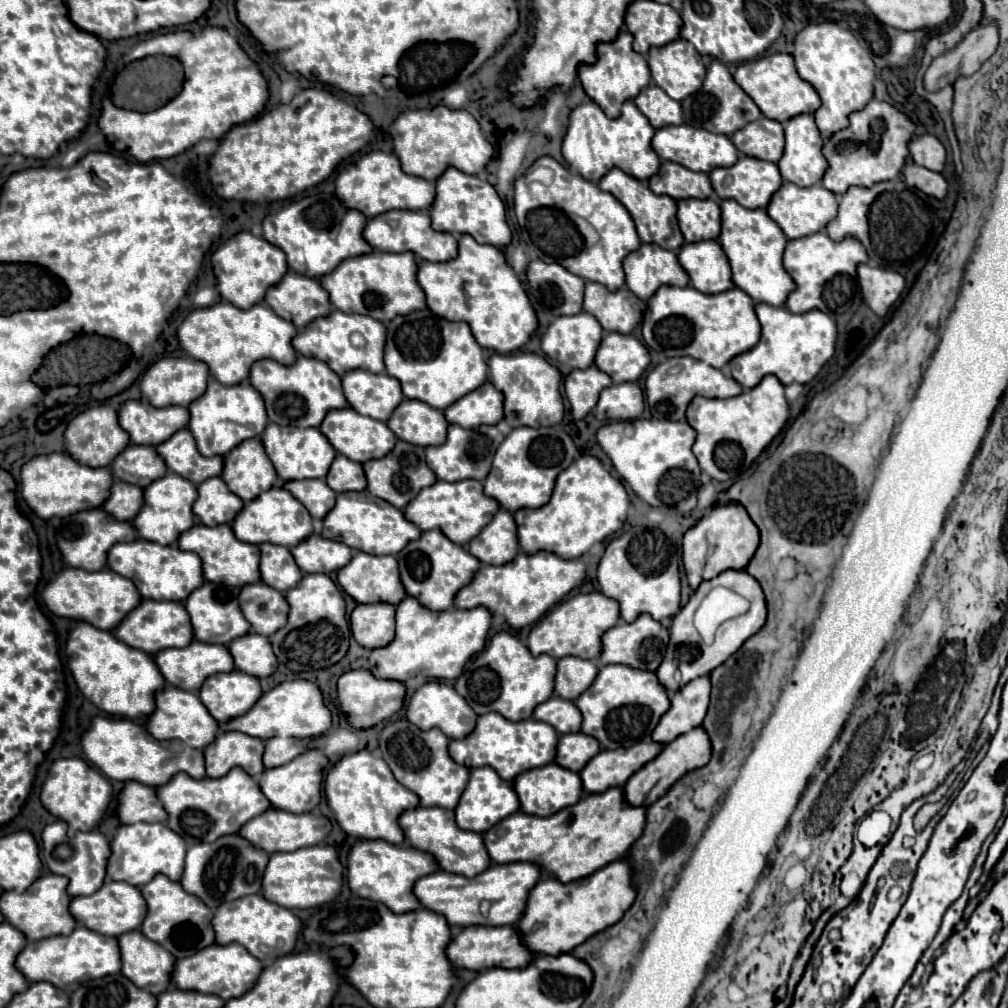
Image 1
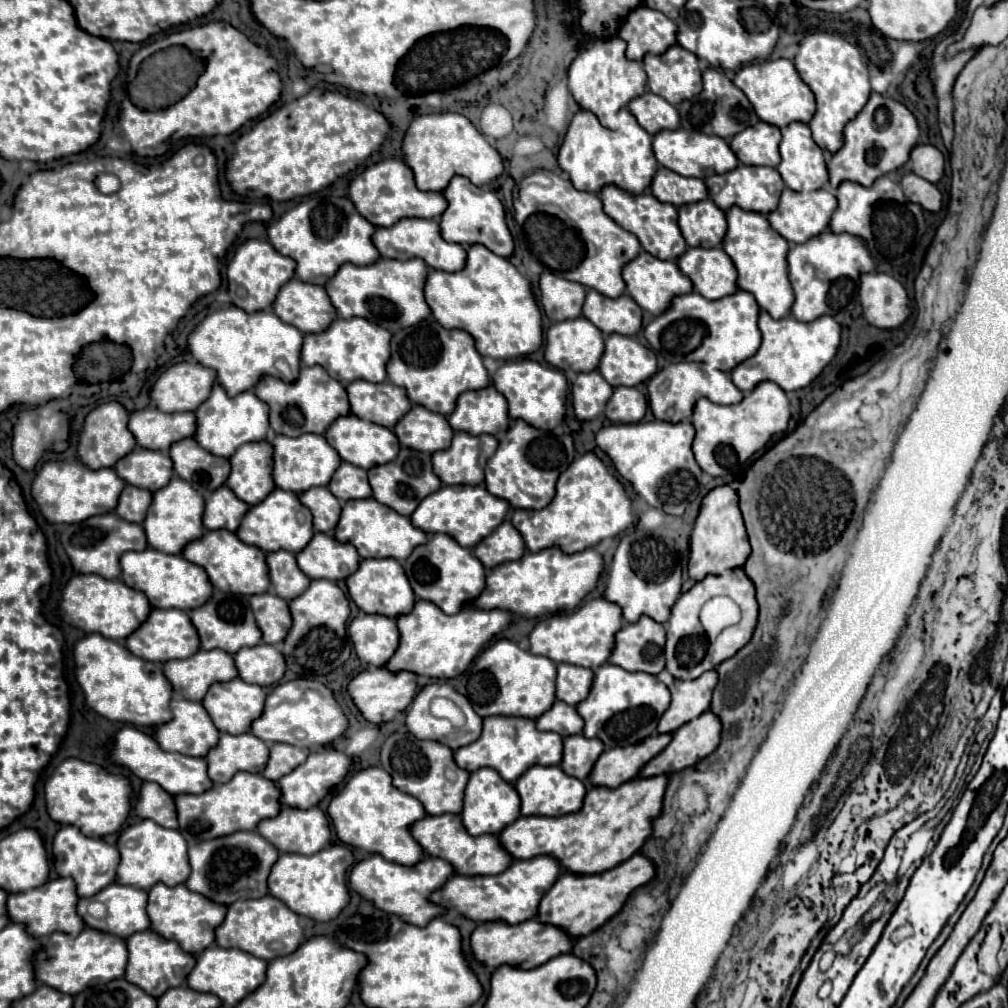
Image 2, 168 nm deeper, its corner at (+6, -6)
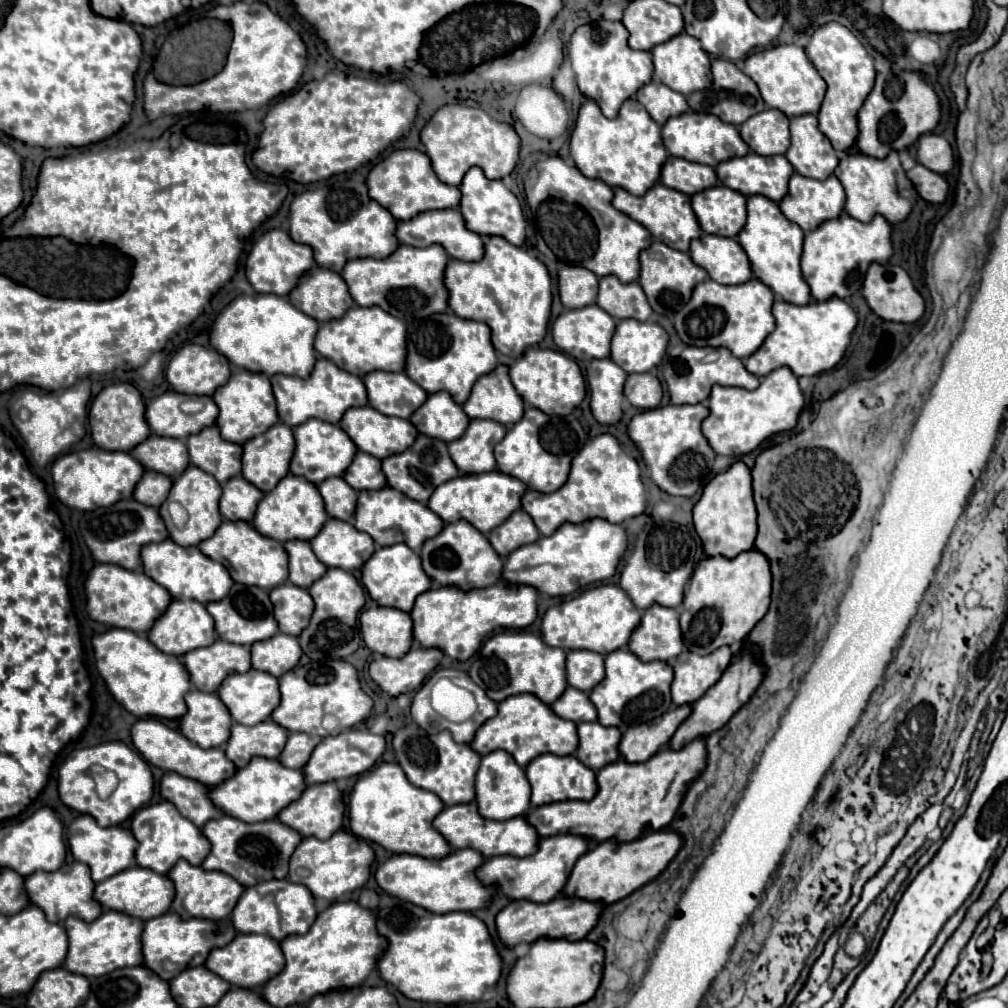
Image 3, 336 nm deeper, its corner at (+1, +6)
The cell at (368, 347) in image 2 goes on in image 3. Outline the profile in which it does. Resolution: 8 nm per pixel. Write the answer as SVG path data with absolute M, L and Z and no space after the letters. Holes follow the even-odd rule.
M350 307L344 317L320 325L314 349L334 361L340 369L364 377L370 371L404 371L406 361L406 325L378 307Z

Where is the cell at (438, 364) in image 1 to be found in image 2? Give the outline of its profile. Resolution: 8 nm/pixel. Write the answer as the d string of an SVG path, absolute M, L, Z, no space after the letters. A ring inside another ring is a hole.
M427 317L425 321L393 335L387 377L391 383L405 387L413 403L441 415L453 413L461 393L489 385L489 375L483 365L483 357L475 349L473 337L463 329L445 329L435 321L435 317Z

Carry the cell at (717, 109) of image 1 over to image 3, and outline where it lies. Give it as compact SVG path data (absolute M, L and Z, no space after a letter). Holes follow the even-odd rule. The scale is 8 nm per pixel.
M726 59L712 61L712 85L704 91L690 93L686 97L686 101L690 105L690 111L712 113L712 115L716 115L722 121L732 123L732 125L742 125L748 117L764 111L764 107L766 107L760 93L758 93L756 83L748 75L744 75L732 61L726 61Z

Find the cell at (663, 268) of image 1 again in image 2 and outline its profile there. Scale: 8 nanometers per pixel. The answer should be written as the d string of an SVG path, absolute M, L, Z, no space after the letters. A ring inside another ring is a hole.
M641 251L631 263L627 263L623 267L623 279L627 283L627 293L637 301L637 305L643 311L649 311L653 317L665 313L669 309L673 297L693 291L693 283L689 281L689 277L685 277L681 273L681 269L677 267L675 261L657 259L657 257L649 255L647 251Z

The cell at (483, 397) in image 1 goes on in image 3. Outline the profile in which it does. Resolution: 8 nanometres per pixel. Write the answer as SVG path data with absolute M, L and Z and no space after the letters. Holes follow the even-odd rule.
M498 365L492 373L482 375L474 383L462 409L470 419L492 419L504 425L514 425L522 419L524 403L508 377L508 367Z

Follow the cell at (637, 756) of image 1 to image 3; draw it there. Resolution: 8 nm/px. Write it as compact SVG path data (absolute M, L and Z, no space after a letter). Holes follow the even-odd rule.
M690 705L676 707L646 725L636 725L624 731L618 751L626 763L642 763L668 745L678 725L690 715Z

